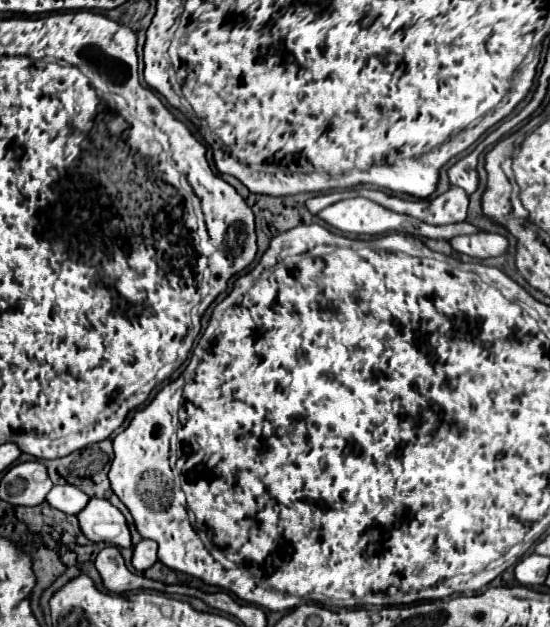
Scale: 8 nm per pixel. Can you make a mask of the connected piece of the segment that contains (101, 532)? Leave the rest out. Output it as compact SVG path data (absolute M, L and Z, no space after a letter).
M90 499L88 505L78 513L80 529L90 541L104 541L116 547L132 547L126 517L108 499Z

